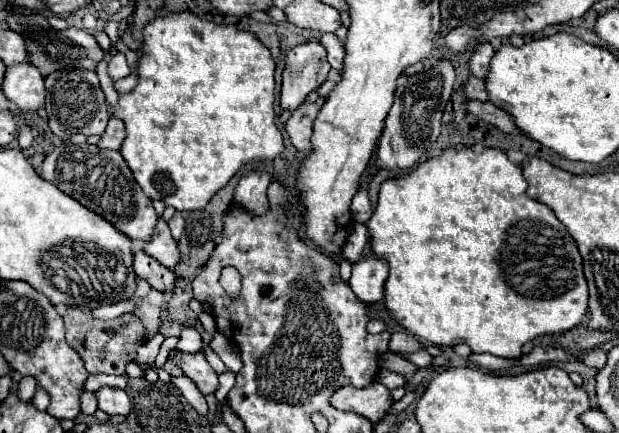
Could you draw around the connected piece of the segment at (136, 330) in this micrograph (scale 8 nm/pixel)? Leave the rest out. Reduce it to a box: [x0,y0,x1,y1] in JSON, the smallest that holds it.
[62,307,146,375]

